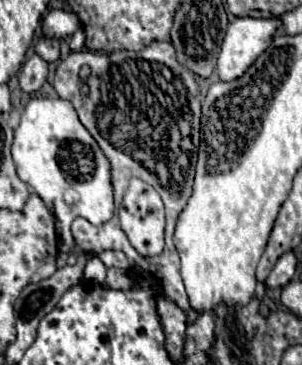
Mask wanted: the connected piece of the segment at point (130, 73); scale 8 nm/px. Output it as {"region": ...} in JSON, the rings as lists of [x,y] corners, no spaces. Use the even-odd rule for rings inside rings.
{"region":[[[158,43],[142,51],[114,51],[114,53],[92,53],[76,51],[70,53],[56,69],[54,75],[56,93],[70,101],[90,135],[98,141],[104,155],[112,165],[112,183],[116,205],[122,201],[128,181],[140,177],[150,183],[162,197],[166,207],[166,245],[160,255],[142,257],[130,245],[126,233],[118,227],[118,217],[108,223],[94,227],[86,219],[76,219],[72,223],[72,235],[76,245],[84,253],[100,253],[106,249],[120,249],[126,253],[132,269],[148,271],[162,281],[164,293],[184,311],[188,319],[194,321],[196,313],[190,309],[184,283],[180,277],[180,257],[172,243],[172,233],[180,211],[184,209],[188,197],[192,195],[194,181],[194,157],[201,142],[200,132],[200,91],[194,73],[176,61],[174,47],[170,43]],[[78,61],[86,61],[92,69],[88,87],[90,95],[80,99],[78,105]],[[112,99],[116,99],[120,113],[112,113]]]}

